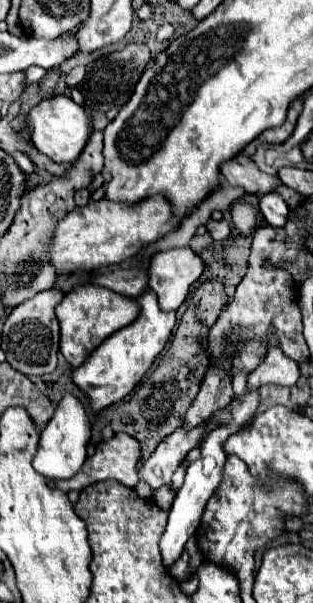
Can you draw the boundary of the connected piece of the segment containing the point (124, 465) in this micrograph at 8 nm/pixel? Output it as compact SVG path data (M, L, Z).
M116 434L112 440L96 446L94 456L86 458L78 474L66 480L56 480L54 484L64 490L84 490L86 486L102 480L116 480L128 488L138 484L136 462L140 458L138 442L128 434Z

